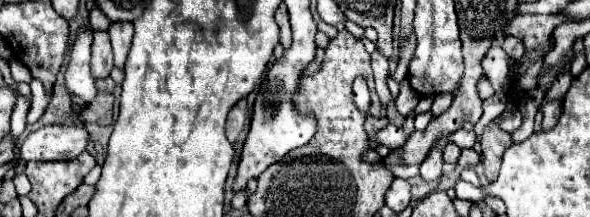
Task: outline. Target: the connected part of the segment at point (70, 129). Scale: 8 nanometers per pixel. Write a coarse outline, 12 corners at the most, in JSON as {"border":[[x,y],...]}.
{"border":[[51,124],[21,144],[21,160],[75,160],[83,124]]}

